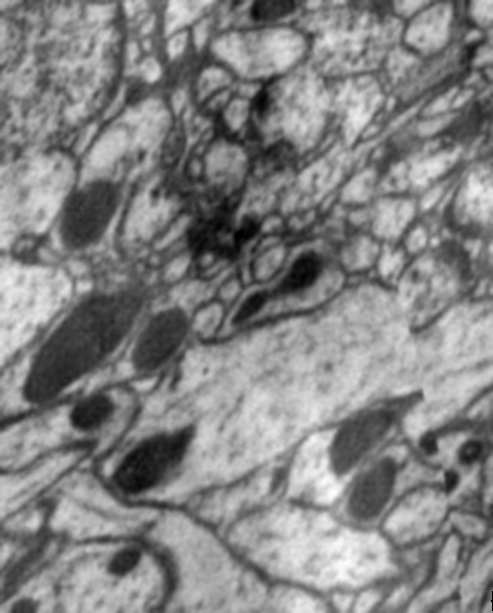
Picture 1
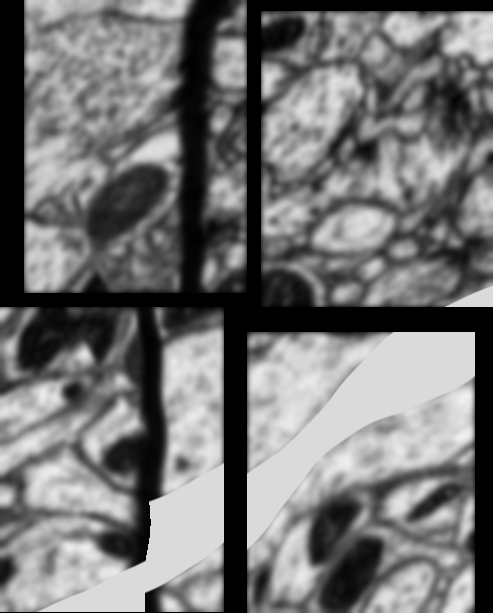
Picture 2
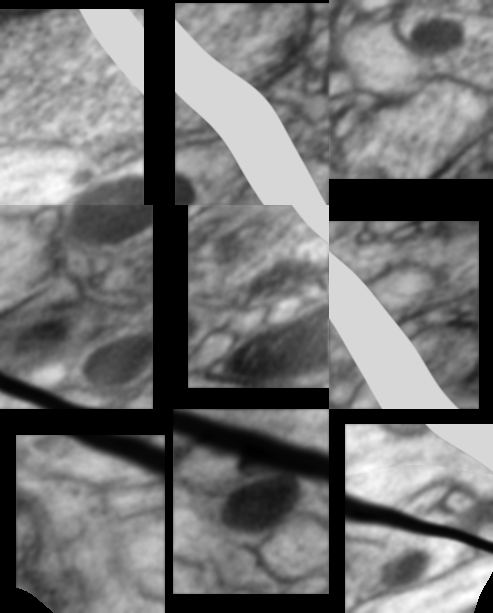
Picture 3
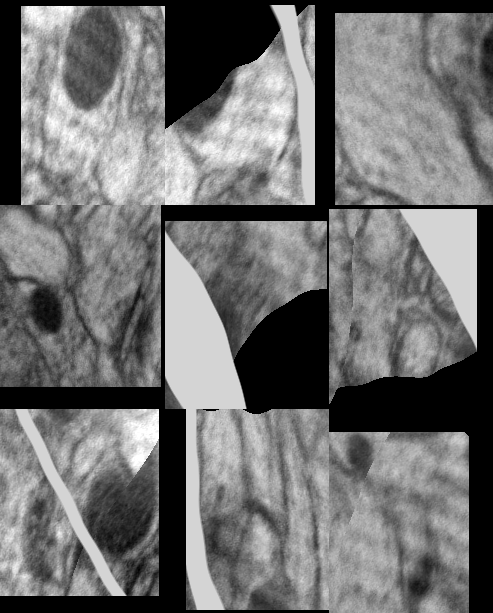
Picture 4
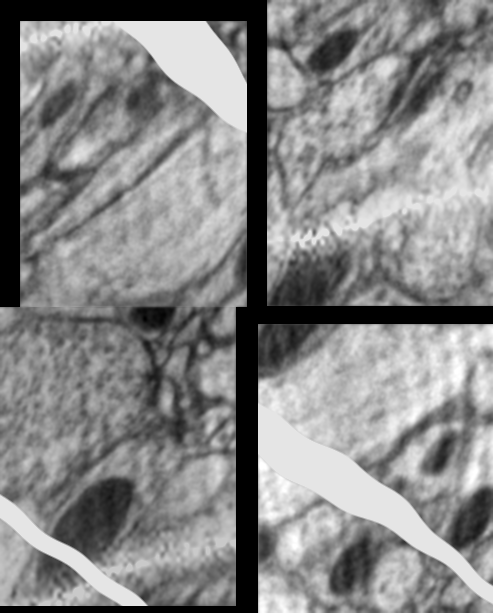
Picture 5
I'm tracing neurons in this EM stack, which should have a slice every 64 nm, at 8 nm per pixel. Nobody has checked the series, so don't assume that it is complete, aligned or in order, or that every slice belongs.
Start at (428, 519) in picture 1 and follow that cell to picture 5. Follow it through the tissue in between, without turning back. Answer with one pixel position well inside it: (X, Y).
(390, 584)

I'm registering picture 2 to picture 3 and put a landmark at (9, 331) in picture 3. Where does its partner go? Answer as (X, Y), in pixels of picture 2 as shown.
(23, 335)

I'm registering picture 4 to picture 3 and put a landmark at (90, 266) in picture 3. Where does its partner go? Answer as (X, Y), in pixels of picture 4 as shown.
(134, 29)

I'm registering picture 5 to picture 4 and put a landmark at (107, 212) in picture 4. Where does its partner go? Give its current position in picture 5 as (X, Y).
(289, 151)

